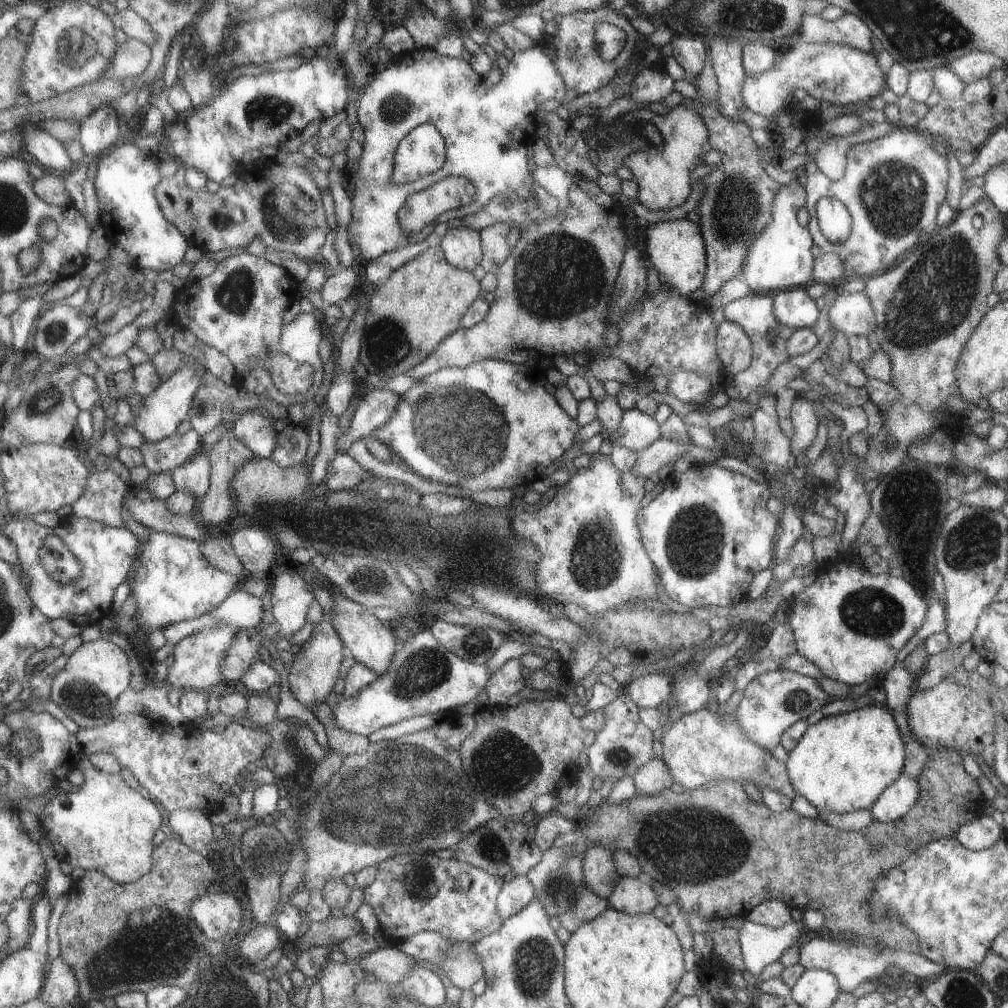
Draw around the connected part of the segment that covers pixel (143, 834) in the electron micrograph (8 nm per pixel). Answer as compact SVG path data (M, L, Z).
M84 756L77 766L84 775L84 783L77 792L61 793L47 802L42 810L42 825L49 838L57 842L57 854L61 860L67 860L74 869L86 871L100 870L109 878L121 884L127 884L144 877L154 865L153 851L156 845L153 838L157 830L163 826L161 808L155 800L143 798L139 790L129 787L121 773L101 772Z

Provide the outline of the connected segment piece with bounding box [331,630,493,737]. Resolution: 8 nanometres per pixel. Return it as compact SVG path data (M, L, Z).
M422 630L408 637L407 642L399 647L388 673L377 677L375 682L367 685L356 695L339 694L336 705L331 707L334 726L350 733L370 737L379 729L396 725L399 721L409 717L435 714L439 711L452 711L457 706L473 702L483 692L483 688L486 688L492 674L493 672L489 672L487 666L457 656L452 650L443 646L430 630Z

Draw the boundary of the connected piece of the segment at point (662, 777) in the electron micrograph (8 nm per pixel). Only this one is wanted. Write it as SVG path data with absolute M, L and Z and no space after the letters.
M656 756L639 765L631 778L639 795L656 795L662 790L674 788L668 768L662 759Z

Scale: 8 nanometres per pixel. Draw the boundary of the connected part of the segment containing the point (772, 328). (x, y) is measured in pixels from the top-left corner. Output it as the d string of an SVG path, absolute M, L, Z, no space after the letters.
M749 292L745 296L722 306L724 320L734 322L747 335L751 343L752 356L749 366L734 375L732 383L725 388L724 392L729 398L746 400L747 395L756 391L759 386L764 387L776 366L789 357L785 348L785 341L794 330L779 324L775 320L772 313L772 298L773 294Z

